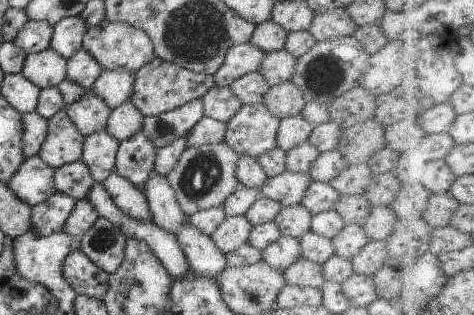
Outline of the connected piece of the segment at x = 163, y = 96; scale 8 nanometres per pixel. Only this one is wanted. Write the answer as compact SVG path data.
M157 56L134 75L135 80L133 80L133 90L129 101L139 110L143 118L171 111L191 100L199 100L215 86L214 77L211 75L191 72Z

